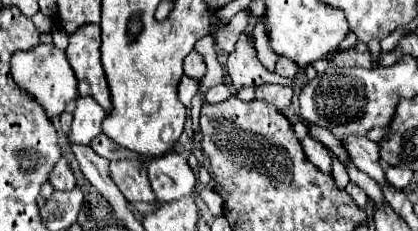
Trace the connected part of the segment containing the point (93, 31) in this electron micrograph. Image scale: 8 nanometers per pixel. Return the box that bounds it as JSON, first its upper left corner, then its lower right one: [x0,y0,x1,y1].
[65,25,111,113]

